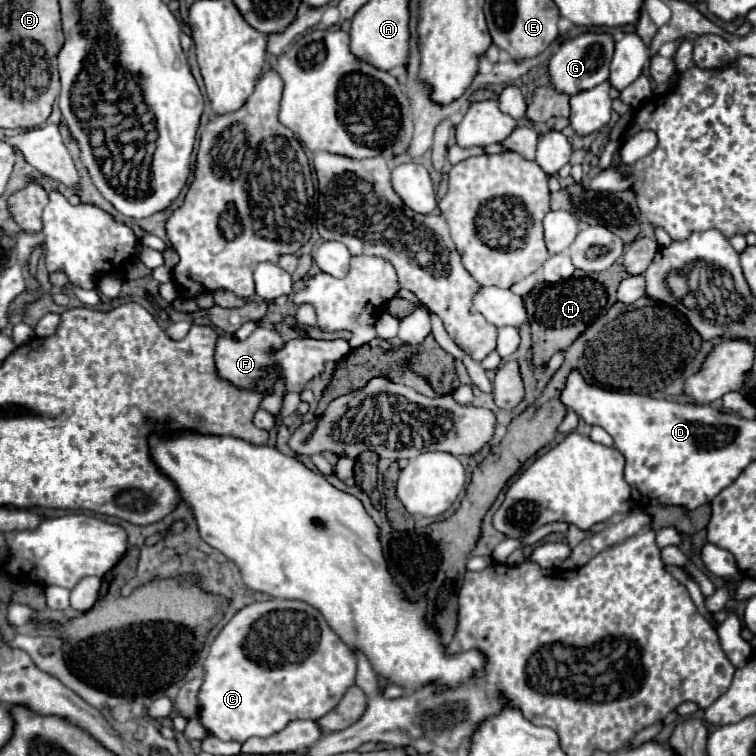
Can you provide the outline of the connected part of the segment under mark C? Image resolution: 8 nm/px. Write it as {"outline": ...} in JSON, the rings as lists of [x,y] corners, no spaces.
{"outline":[[[273,599],[273,601],[261,601],[261,603],[251,603],[247,607],[243,607],[225,627],[223,631],[215,637],[213,645],[211,645],[211,653],[207,657],[205,663],[205,681],[201,685],[199,691],[199,699],[201,699],[201,723],[205,725],[205,729],[215,735],[221,741],[239,741],[243,743],[249,737],[269,737],[277,731],[281,731],[289,721],[295,719],[319,719],[325,713],[329,713],[337,701],[341,701],[345,689],[349,685],[355,683],[355,653],[337,637],[337,633],[327,625],[325,617],[311,607],[309,603],[303,601],[291,601],[291,599]]]}

